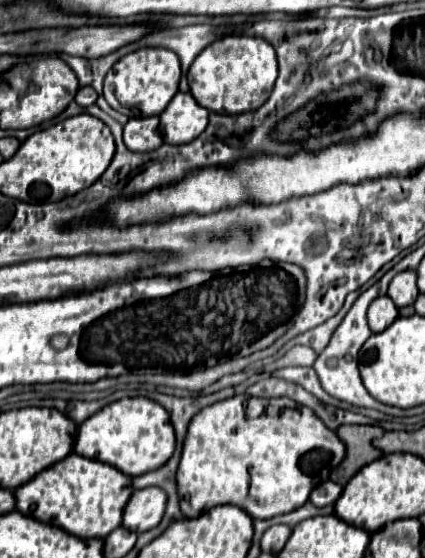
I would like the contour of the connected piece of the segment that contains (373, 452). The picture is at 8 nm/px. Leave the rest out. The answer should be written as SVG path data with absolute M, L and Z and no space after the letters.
M340 426L336 434L346 444L346 458L330 474L330 480L344 486L364 464L380 458L382 452L372 446L372 438L382 432L384 430L380 426Z

